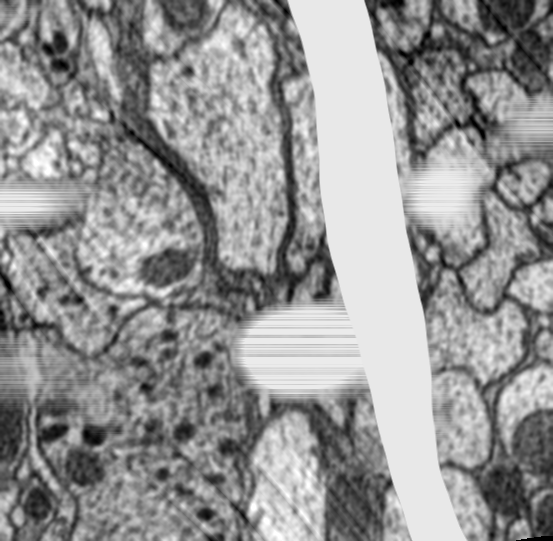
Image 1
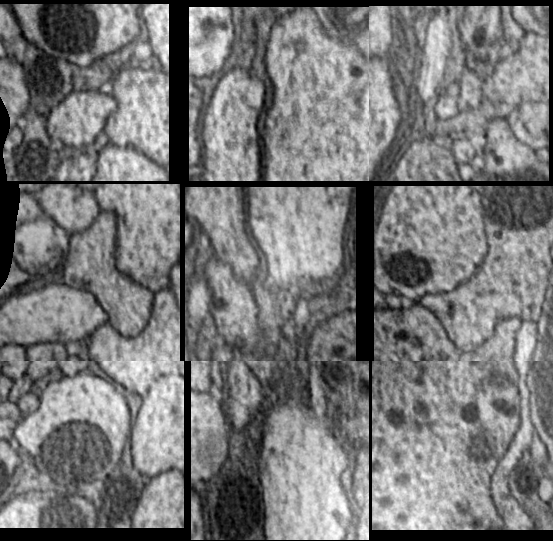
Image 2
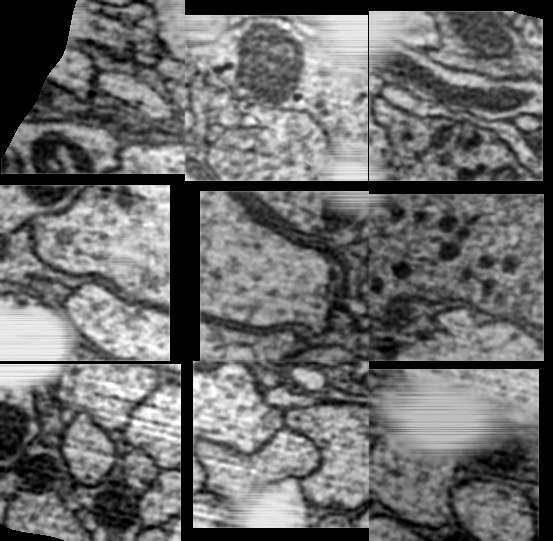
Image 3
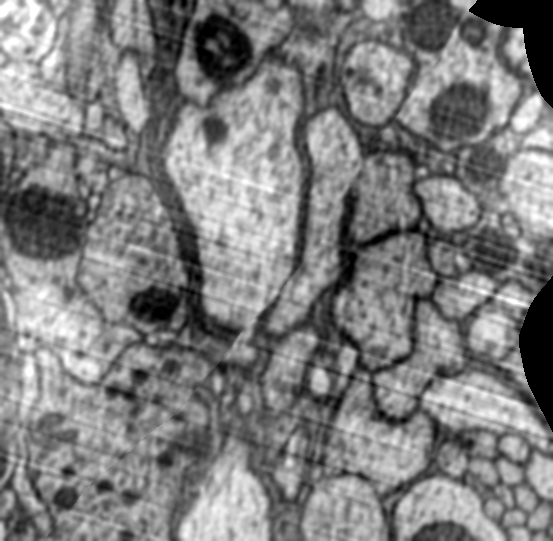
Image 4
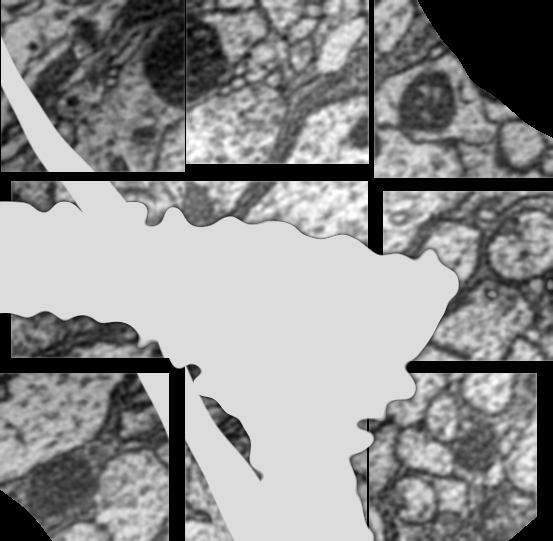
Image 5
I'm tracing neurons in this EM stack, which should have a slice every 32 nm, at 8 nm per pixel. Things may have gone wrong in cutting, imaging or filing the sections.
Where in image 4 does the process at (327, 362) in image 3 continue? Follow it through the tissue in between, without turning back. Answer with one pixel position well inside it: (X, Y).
(281, 382)

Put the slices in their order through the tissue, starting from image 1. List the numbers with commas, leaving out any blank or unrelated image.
1, 2, 3, 4, 5

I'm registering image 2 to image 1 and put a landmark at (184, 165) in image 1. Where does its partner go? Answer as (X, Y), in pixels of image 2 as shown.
(376, 167)

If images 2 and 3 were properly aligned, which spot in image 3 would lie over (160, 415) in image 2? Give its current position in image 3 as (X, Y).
(395, 487)

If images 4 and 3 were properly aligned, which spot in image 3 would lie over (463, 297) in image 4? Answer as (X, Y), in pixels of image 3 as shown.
(169, 500)

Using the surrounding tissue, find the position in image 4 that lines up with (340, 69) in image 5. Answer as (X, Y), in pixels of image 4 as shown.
(151, 111)

